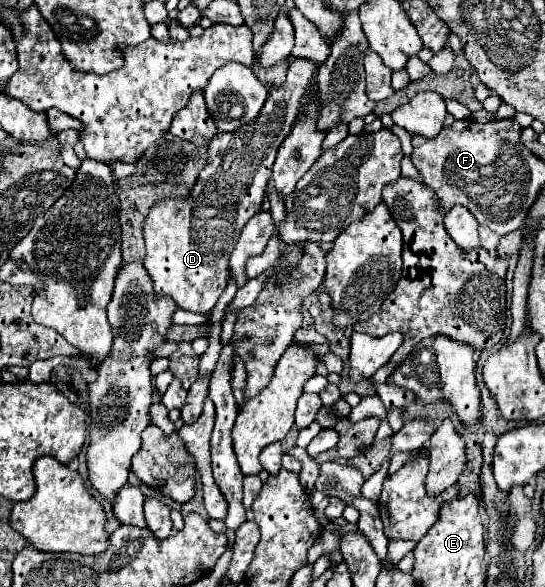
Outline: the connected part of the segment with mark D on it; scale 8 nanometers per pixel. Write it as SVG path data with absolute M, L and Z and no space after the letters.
M291 58L285 82L269 90L269 98L257 118L233 132L219 132L209 142L207 166L201 170L189 198L165 200L151 208L143 234L147 246L145 268L153 280L155 296L171 296L177 308L195 314L213 310L227 286L227 260L239 242L239 232L261 208L275 154L297 120L301 98L317 68L311 60Z

